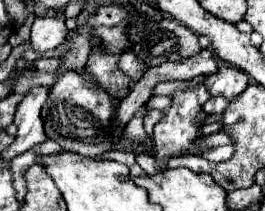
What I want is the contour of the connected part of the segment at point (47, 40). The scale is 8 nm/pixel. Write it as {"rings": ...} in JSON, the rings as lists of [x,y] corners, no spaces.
{"rings":[[[36,17],[34,25],[32,25],[32,37],[30,37],[30,43],[32,43],[32,49],[42,55],[46,51],[52,51],[56,49],[58,45],[62,45],[62,41],[66,39],[66,25],[64,25],[64,19],[42,19],[42,17]]]}

